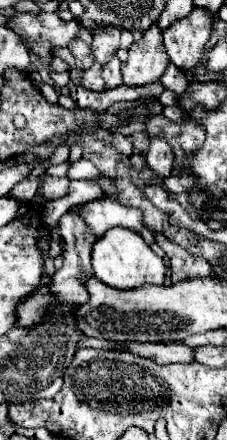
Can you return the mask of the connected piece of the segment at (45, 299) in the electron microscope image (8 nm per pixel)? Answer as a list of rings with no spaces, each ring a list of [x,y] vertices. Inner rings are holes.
[[[44,274],[40,284],[36,286],[36,292],[28,294],[16,310],[16,328],[32,328],[32,324],[40,324],[44,320],[44,308],[52,304],[52,292],[48,292],[50,276]]]

